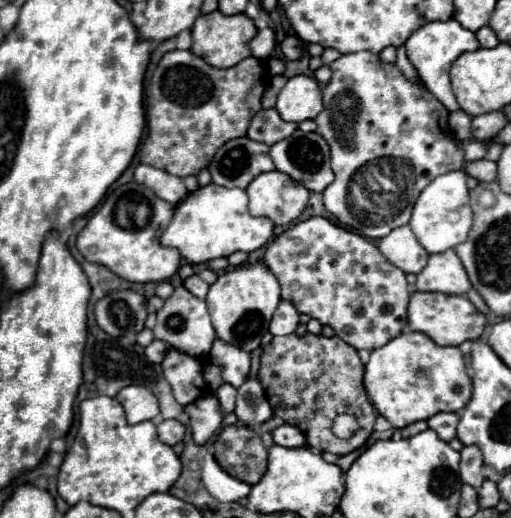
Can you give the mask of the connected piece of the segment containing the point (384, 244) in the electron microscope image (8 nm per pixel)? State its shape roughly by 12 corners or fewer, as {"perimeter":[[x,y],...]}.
{"perimeter":[[409,225],[379,239],[383,257],[403,273],[417,275],[429,253]]}

